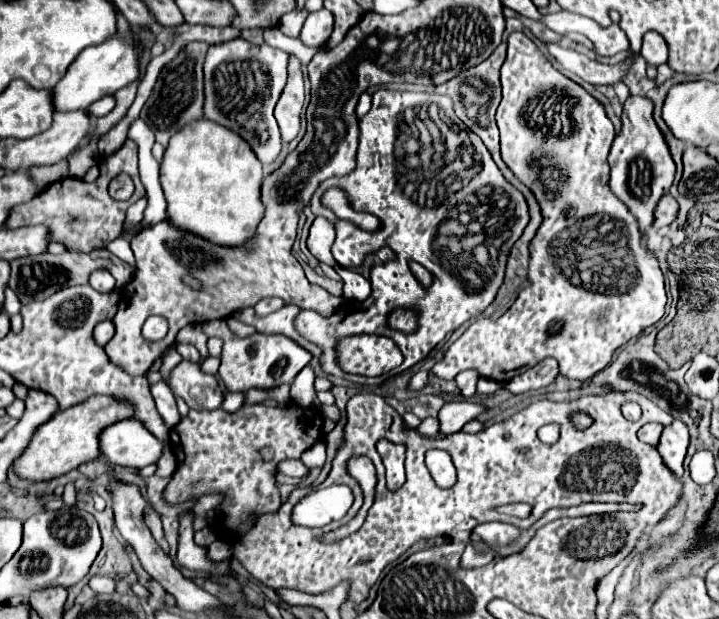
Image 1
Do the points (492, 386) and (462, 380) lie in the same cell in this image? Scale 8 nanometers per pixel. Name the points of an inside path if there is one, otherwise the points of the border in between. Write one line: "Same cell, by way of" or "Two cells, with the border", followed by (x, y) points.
Two cells, with the border (476, 395), (476, 385), (481, 377)

